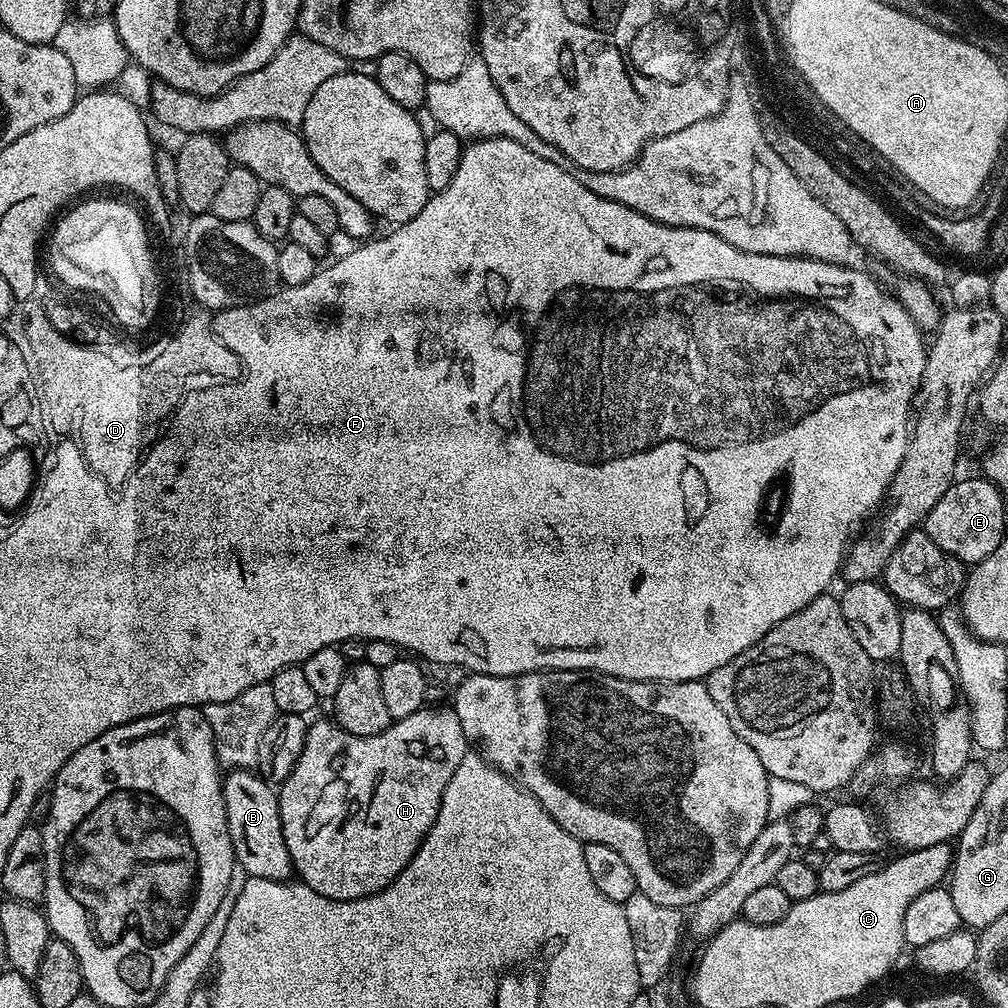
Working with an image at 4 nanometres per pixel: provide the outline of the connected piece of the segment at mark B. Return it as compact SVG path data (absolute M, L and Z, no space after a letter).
M247 768L229 771L223 777L224 805L226 806L226 826L230 830L230 842L236 855L236 863L246 870L249 876L266 878L267 880L293 879L292 859L290 850L286 850L286 838L282 834L282 818L280 817L280 797L277 789L268 781L263 780L260 773Z

